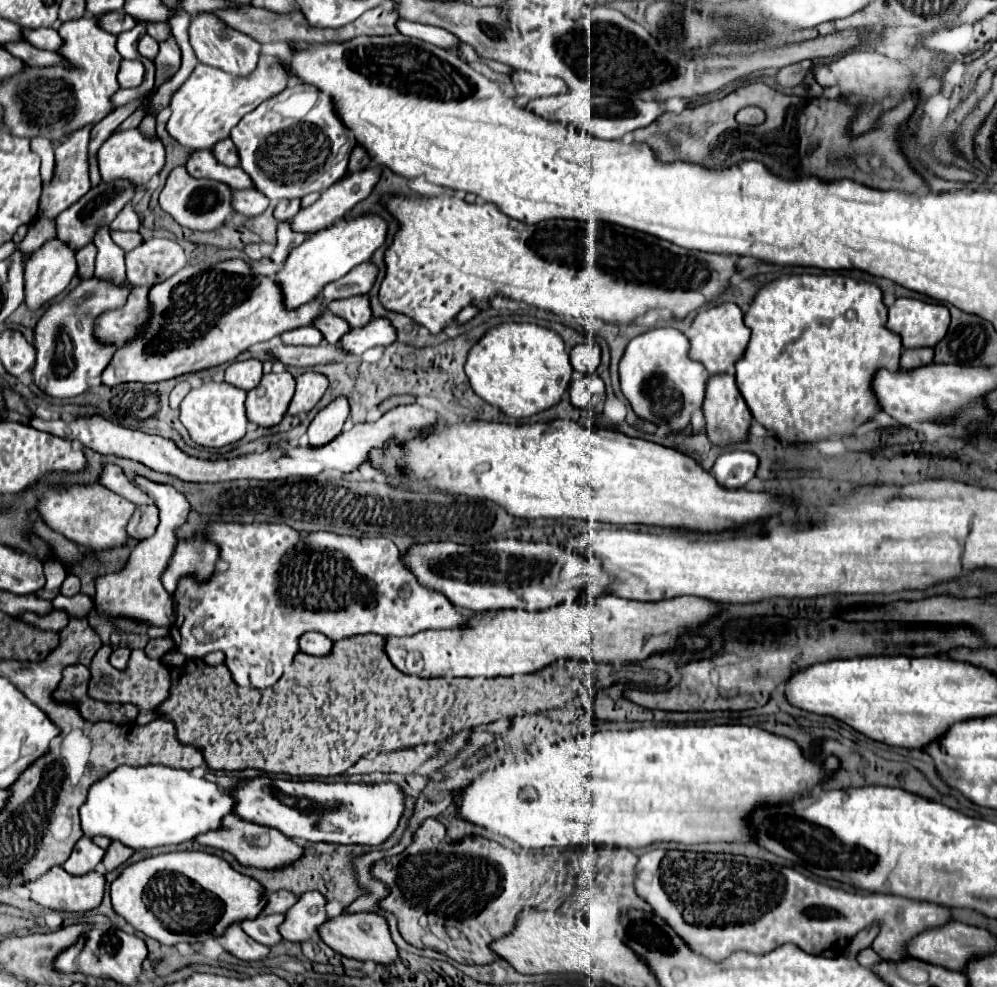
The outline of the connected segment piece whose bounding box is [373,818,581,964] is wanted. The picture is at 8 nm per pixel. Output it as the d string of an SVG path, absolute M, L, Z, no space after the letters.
M435 818L425 820L417 830L413 844L401 854L381 860L373 868L373 876L387 882L391 894L381 908L395 914L401 936L415 948L435 948L461 964L491 964L499 956L491 950L491 942L515 930L523 908L555 910L567 898L567 892L581 888L579 850L553 854L517 854L495 840L483 836L467 836L459 842L447 840L447 830Z

